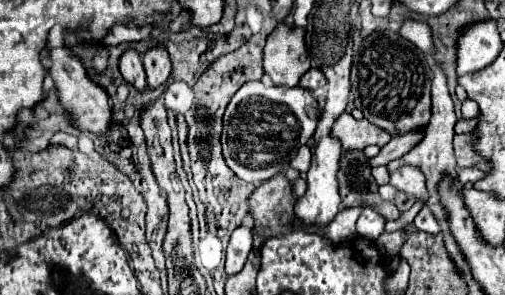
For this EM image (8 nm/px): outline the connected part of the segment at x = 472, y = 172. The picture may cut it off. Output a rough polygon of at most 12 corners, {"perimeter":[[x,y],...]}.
{"perimeter":[[478,167],[458,169],[460,185],[476,183],[486,173]]}

